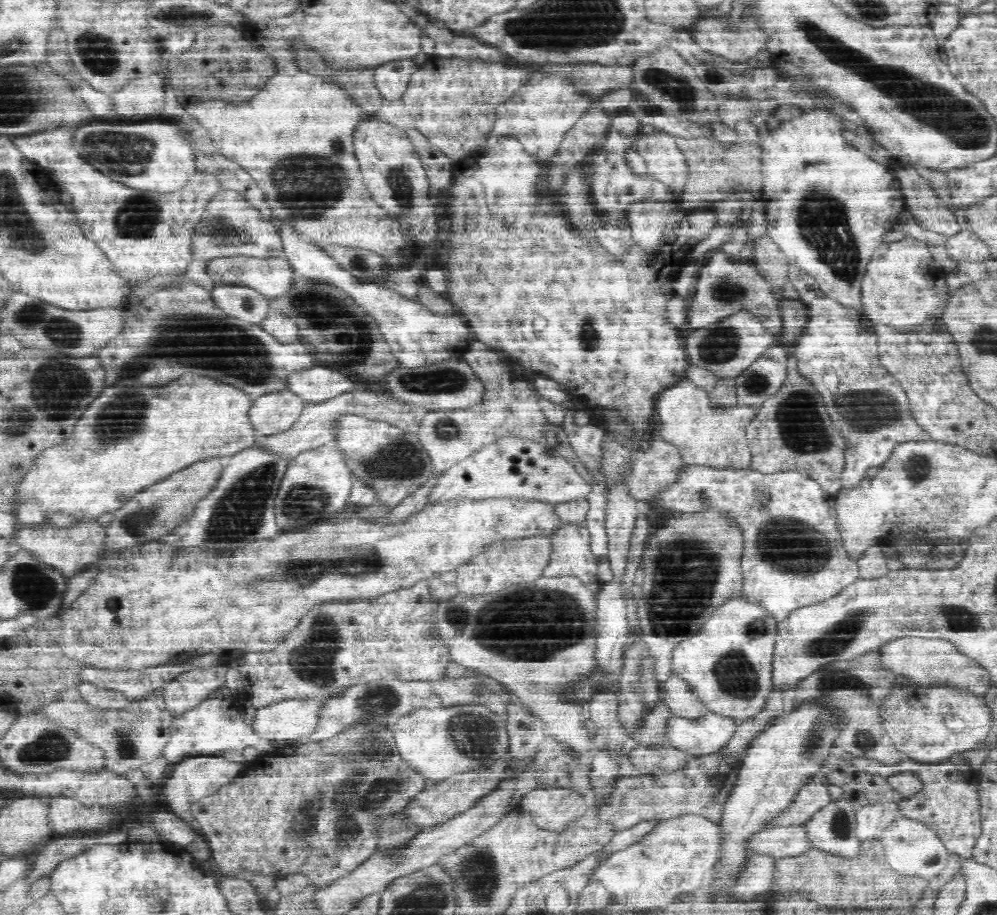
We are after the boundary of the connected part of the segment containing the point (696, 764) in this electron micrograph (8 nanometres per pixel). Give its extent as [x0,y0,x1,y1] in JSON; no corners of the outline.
[591,753,738,834]

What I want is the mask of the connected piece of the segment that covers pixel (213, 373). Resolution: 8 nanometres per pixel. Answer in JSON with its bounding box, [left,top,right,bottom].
[98,284,316,399]

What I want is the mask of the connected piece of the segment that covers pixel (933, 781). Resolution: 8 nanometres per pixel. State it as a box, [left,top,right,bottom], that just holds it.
[852,754,981,860]

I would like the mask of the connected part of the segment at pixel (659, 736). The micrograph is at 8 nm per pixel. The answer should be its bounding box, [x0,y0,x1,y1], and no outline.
[631,702,673,745]

